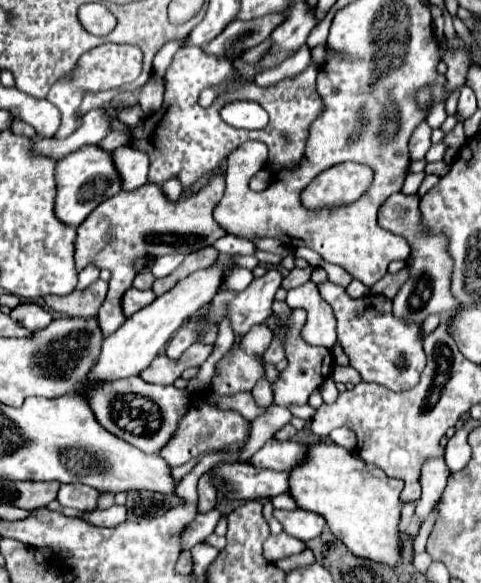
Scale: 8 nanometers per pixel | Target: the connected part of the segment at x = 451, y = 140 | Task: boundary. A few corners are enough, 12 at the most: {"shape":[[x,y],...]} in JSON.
{"shape":[[463,124],[447,133],[445,144],[459,148],[465,142]]}

